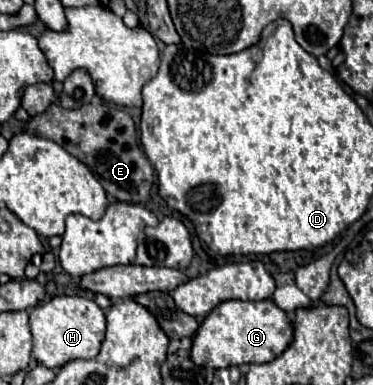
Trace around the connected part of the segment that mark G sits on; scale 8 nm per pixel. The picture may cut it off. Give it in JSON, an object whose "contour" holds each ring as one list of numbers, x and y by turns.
{"contour":[[272,299,266,301,224,301,214,307,198,327,190,359,200,367,224,369,242,363,268,363,278,357,292,337,288,315,278,309]]}

